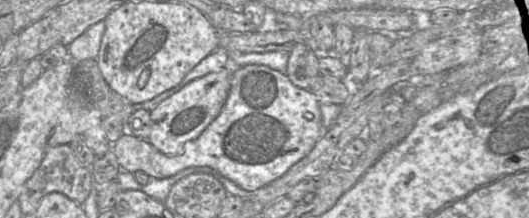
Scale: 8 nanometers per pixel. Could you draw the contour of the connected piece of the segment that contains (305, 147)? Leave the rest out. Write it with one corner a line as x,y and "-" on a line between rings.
244,65
233,69
228,96
219,115
197,139
184,145
181,154
166,155
147,139
131,134
123,134
112,145
119,165
129,173
143,171
150,177
168,178
189,167
207,166
242,189
255,192
282,177
295,163
308,155
326,131
320,101
310,90
295,86
285,73
265,65

